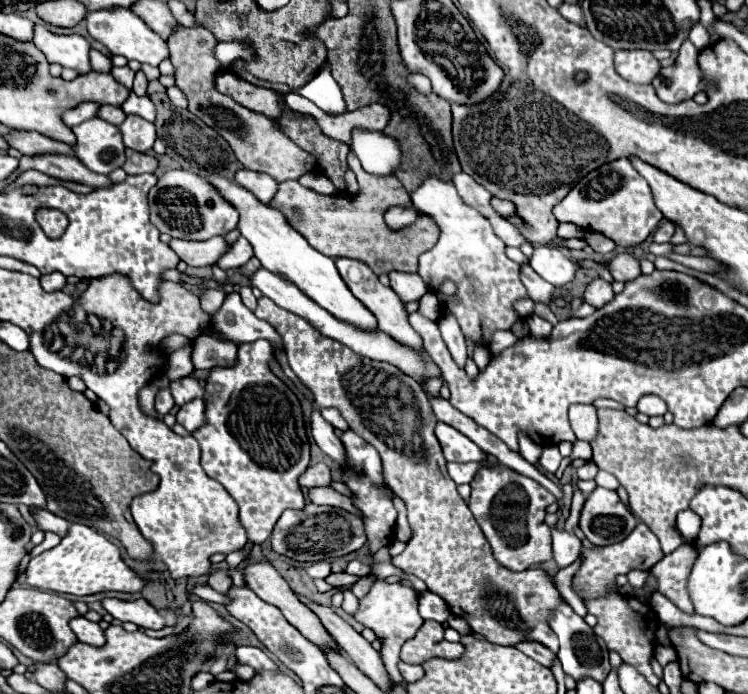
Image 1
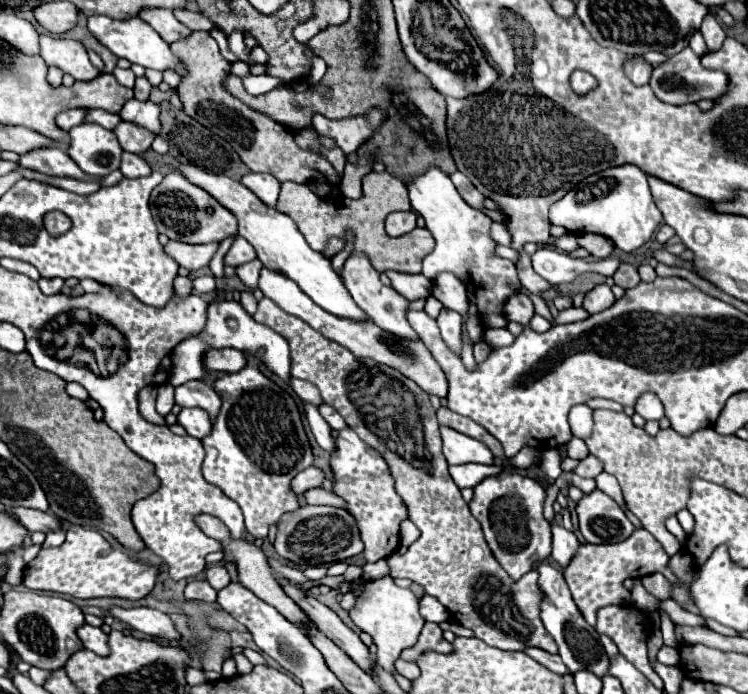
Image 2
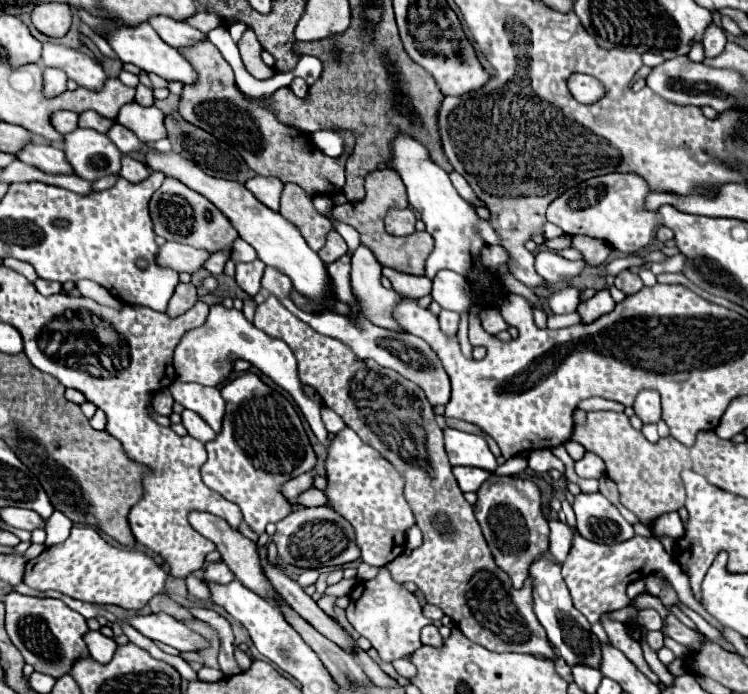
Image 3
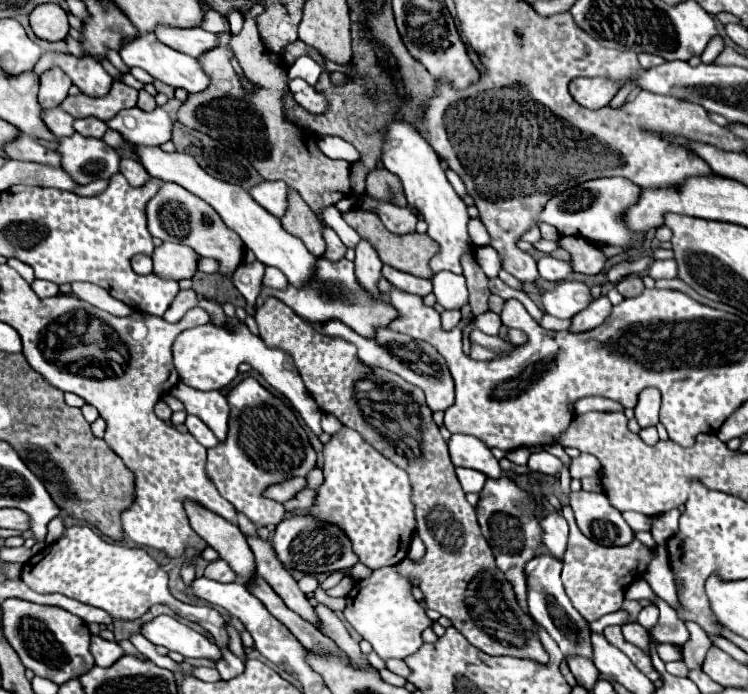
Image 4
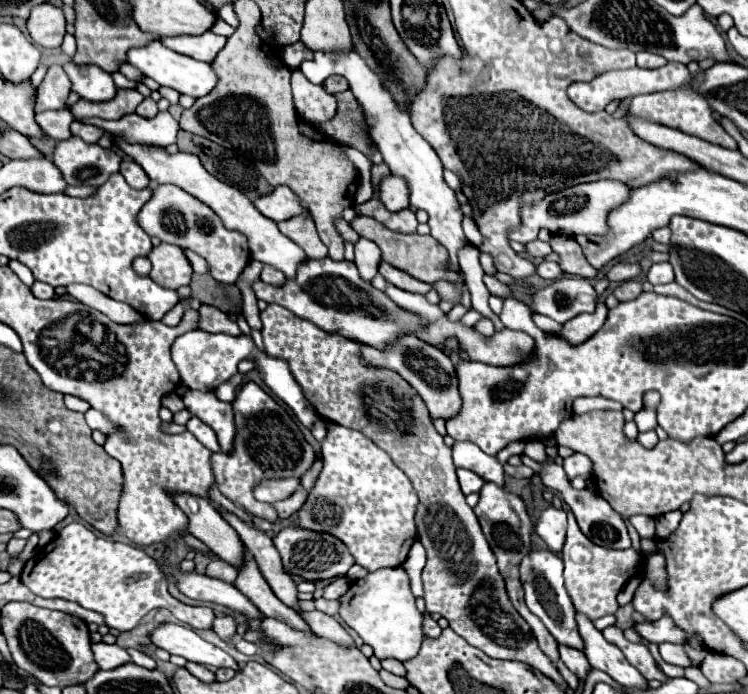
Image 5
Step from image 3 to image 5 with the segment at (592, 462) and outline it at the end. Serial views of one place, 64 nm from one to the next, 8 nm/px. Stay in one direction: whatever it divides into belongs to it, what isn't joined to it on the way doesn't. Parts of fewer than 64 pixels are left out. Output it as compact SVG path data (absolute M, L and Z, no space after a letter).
M572 454L570 458L564 460L564 470L568 478L576 478L580 474L592 474L592 460L584 454Z

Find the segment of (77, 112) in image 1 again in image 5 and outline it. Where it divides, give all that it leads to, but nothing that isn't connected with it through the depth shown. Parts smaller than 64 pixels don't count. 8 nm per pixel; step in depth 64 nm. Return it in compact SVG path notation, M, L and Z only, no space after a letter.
M46 110L36 114L36 122L40 124L40 128L46 132L46 136L54 138L54 140L66 140L72 136L70 132L70 124L72 124L74 116L66 110Z

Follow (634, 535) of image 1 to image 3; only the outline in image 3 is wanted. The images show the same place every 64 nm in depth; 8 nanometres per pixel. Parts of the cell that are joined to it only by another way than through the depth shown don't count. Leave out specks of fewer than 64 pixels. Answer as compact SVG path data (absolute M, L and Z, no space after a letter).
M574 534L572 552L568 554L566 562L562 564L562 576L572 594L574 606L588 618L590 624L596 624L600 620L600 614L604 614L604 612L612 612L612 610L630 606L630 598L626 594L626 584L630 584L634 580L642 580L642 578L650 576L652 572L662 572L666 576L666 580L674 586L682 604L692 608L717 630L722 630L722 624L710 616L704 607L698 604L698 600L692 596L688 576L684 576L684 572L678 568L676 560L672 560L672 556L664 550L660 540L656 540L654 536L650 536L650 538L634 536L626 542L608 546L608 544L590 542L590 540L582 538L580 534Z

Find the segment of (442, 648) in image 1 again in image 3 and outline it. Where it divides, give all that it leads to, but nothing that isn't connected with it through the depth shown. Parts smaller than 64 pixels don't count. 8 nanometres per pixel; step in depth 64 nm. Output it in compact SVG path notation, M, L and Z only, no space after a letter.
M428 624L428 626L422 628L422 644L440 648L442 642L444 642L444 640L442 640L442 636L440 636L440 632L438 632L438 628L436 628L434 624Z

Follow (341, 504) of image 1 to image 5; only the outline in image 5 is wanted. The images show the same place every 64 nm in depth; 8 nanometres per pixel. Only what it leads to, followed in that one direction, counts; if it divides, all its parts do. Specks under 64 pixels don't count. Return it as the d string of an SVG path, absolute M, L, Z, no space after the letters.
M300 488L300 490L296 490L290 498L282 500L282 502L276 502L274 508L278 510L280 518L288 518L288 516L292 516L294 512L298 512L298 510L304 506L304 500L308 500L308 490Z

